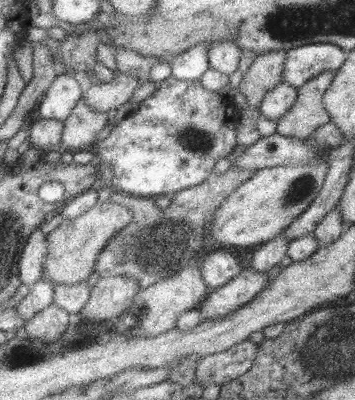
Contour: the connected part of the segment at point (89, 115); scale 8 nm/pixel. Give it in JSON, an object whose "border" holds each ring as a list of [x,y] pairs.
{"border":[[[82,99],[65,122],[61,149],[69,153],[86,151],[98,142],[100,131],[108,125],[108,113],[96,112]]]}

